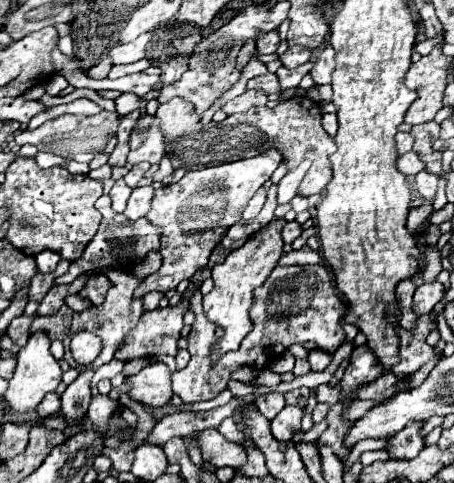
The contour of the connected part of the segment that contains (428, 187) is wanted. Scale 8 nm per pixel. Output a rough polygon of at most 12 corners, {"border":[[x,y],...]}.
{"border":[[422,170],[416,174],[418,194],[434,202],[438,176]]}

